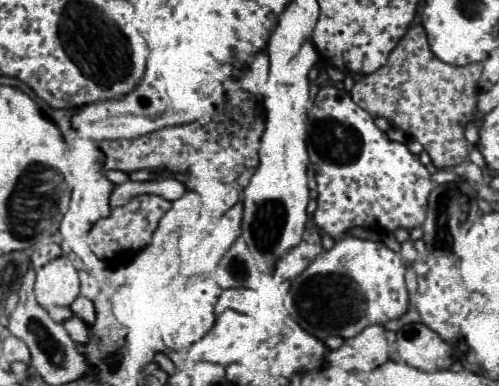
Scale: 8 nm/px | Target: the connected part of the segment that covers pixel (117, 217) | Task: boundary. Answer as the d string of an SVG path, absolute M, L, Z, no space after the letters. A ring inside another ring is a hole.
M153 194L137 196L129 204L113 208L109 218L99 220L87 234L87 244L97 254L97 258L105 258L105 260L113 260L119 252L137 252L151 242L151 236L161 220L161 216L169 208L171 208L171 202L161 196L153 196Z

